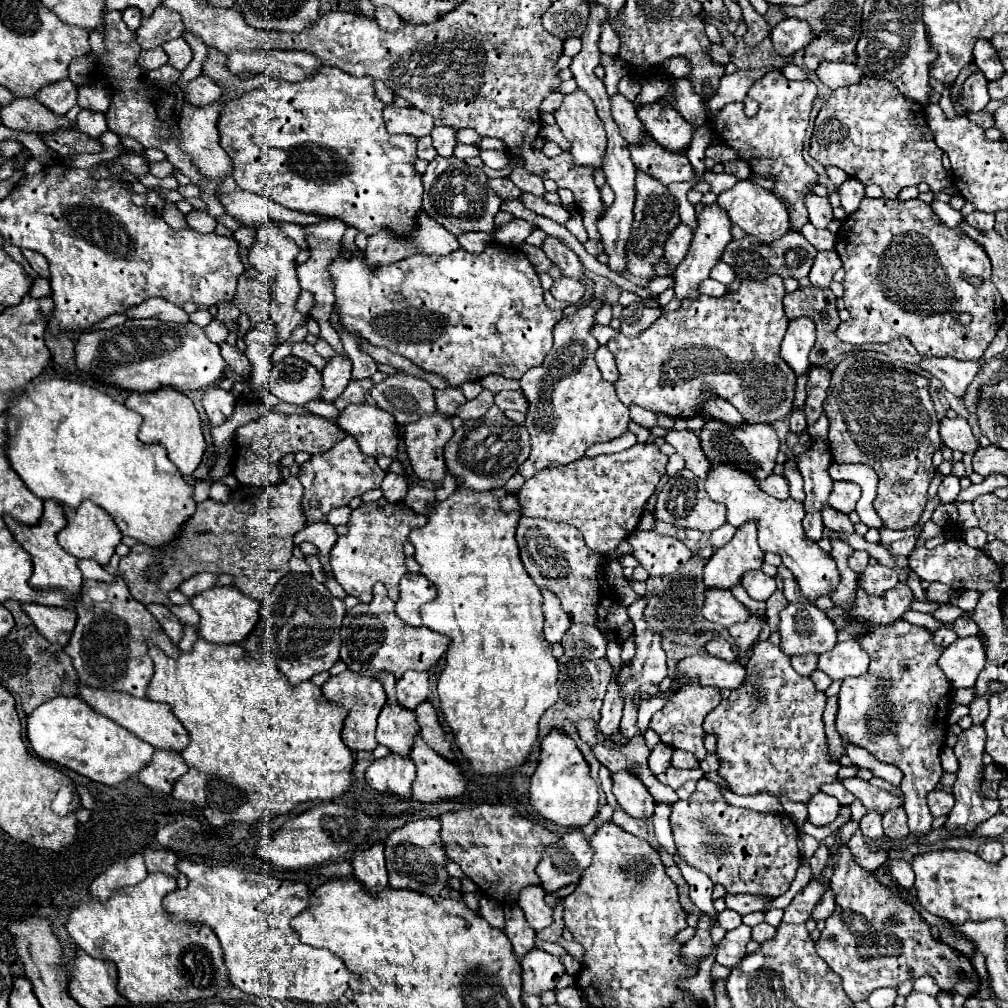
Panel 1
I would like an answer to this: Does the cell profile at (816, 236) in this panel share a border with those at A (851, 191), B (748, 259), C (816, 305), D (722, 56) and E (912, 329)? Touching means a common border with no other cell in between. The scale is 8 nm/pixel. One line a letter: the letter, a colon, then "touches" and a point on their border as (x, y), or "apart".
A: apart
B: touches (809, 241)
C: apart
D: apart
E: touches (835, 241)

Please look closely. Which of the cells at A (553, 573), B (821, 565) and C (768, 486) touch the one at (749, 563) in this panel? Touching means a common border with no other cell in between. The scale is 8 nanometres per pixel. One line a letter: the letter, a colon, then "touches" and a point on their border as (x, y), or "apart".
A: apart
B: touches (756, 532)
C: apart

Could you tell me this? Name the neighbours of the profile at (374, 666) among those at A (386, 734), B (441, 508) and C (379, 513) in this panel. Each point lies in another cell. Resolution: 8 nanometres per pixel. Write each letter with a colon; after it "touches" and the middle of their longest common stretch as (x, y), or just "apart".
A: touches (387, 671)
B: touches (440, 633)
C: touches (372, 593)

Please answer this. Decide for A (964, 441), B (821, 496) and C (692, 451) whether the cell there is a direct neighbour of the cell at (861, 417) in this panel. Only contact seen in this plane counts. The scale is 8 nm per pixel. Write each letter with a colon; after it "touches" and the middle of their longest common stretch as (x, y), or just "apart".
A: touches (939, 432)
B: touches (830, 453)
C: apart

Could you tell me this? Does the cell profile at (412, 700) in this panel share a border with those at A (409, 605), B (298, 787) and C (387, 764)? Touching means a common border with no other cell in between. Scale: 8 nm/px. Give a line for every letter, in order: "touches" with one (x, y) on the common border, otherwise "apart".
A: apart
B: apart
C: apart

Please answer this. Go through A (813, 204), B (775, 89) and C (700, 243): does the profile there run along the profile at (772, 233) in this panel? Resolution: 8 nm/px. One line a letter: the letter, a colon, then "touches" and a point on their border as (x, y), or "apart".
A: apart
B: touches (785, 209)
C: touches (725, 212)

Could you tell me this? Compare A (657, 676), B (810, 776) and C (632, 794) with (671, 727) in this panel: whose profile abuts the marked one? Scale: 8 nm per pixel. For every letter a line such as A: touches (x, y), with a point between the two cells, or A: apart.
A: apart
B: touches (707, 714)
C: apart

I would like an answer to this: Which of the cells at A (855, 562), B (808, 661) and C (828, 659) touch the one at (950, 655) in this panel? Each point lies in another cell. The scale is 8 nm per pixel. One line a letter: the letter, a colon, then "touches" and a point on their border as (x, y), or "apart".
A: apart
B: apart
C: apart

